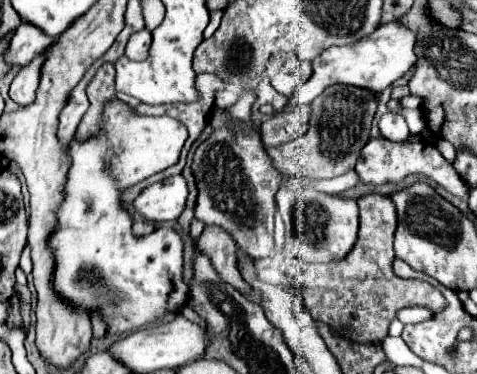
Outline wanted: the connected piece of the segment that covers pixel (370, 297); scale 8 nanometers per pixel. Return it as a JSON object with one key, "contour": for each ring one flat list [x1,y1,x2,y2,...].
{"contour":[[372,193,361,197,358,200,358,206,360,206,360,232,358,232,358,242,352,248,350,256,346,256,344,260,332,262,332,264,302,262,302,288,300,290,292,288,292,292,298,292,302,296,306,310,316,320,322,320,326,324,350,324,352,330,350,330,348,340,376,342,388,334,388,326,394,320,398,310,406,306,424,306,424,308,430,308,434,314,438,314,442,312,442,308,446,308,446,298,442,296,442,292,438,292,438,288,434,288,432,284,424,280,404,280,392,272,392,262,394,262,392,244,394,244,394,232,398,226,398,218,396,218,396,208,391,198]]}

